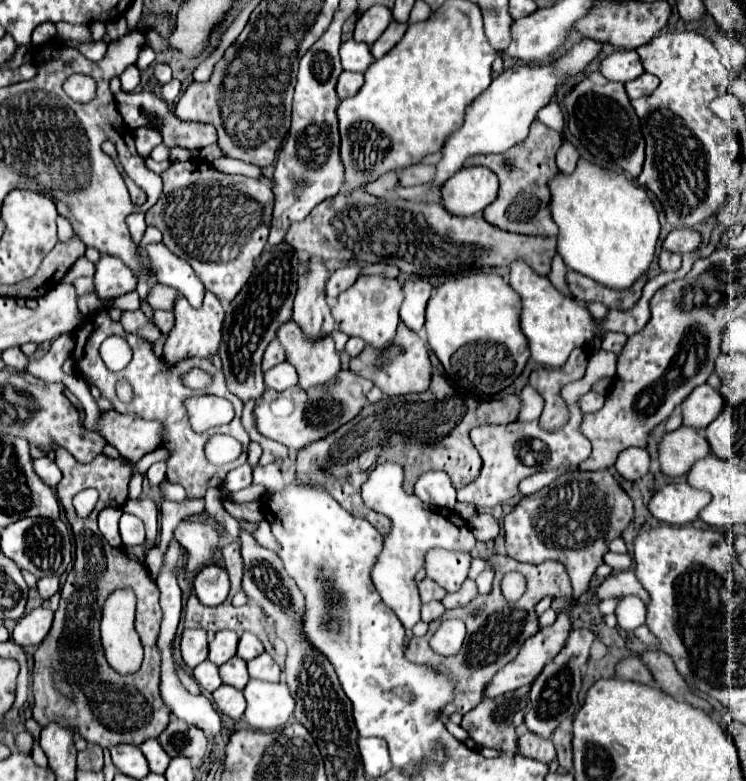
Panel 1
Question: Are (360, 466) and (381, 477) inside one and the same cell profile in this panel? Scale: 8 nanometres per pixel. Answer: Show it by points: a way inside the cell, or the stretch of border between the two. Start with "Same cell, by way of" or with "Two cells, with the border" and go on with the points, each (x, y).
Two cells, with the border (381, 462), (371, 471), (368, 479), (361, 485), (360, 494), (364, 504), (371, 508), (373, 513), (379, 513), (379, 515), (387, 517)

